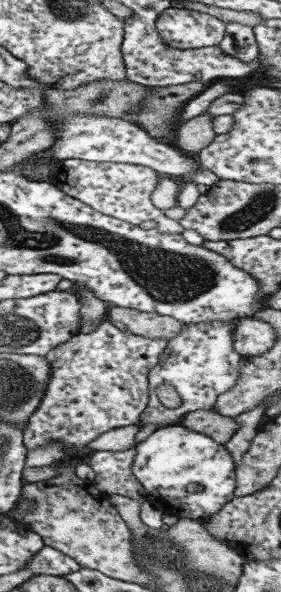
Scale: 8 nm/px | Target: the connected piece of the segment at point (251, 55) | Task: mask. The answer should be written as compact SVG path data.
M230 22L225 24L225 33L219 47L224 54L238 58L240 62L253 63L259 59L259 44L251 26Z

